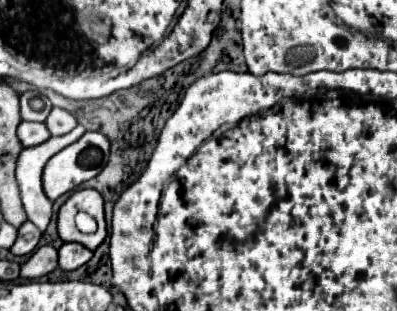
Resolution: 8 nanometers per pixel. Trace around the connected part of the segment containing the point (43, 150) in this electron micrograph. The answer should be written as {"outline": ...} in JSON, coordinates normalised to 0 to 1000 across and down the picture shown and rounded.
{"outline":[[[191,405],[181,424],[161,437],[131,437],[121,457],[96,463],[86,476],[60,476],[45,508],[40,572],[50,598],[50,630],[60,675],[71,688],[71,707],[91,720],[106,746],[121,733],[131,701],[131,662],[136,650],[116,637],[106,605],[106,540],[116,534],[116,514],[151,489],[156,476],[186,463],[196,444],[207,444],[217,424],[212,405]]]}

